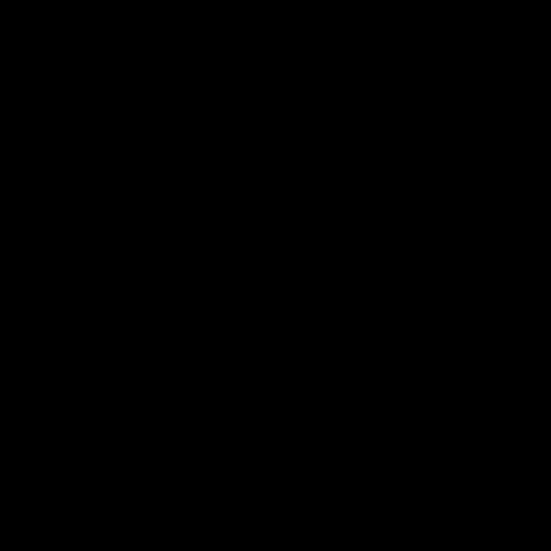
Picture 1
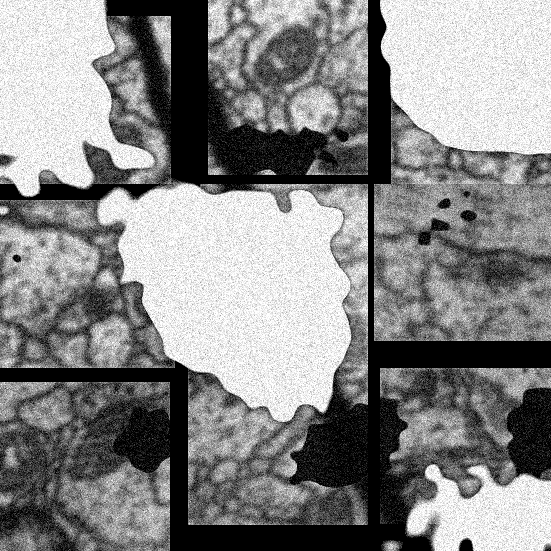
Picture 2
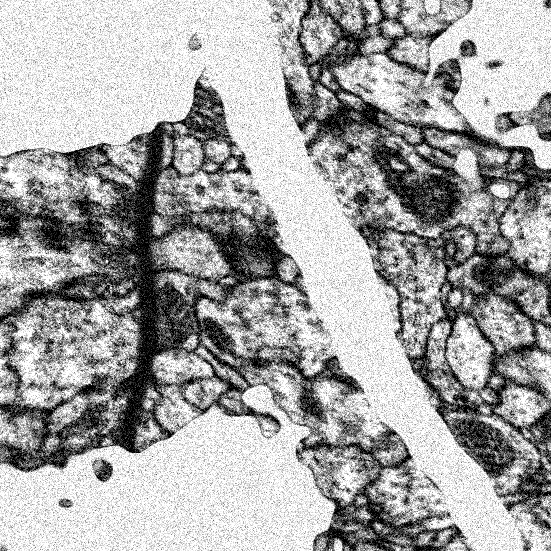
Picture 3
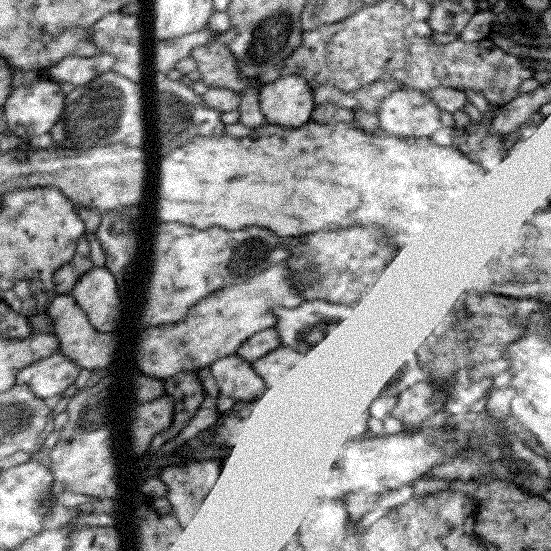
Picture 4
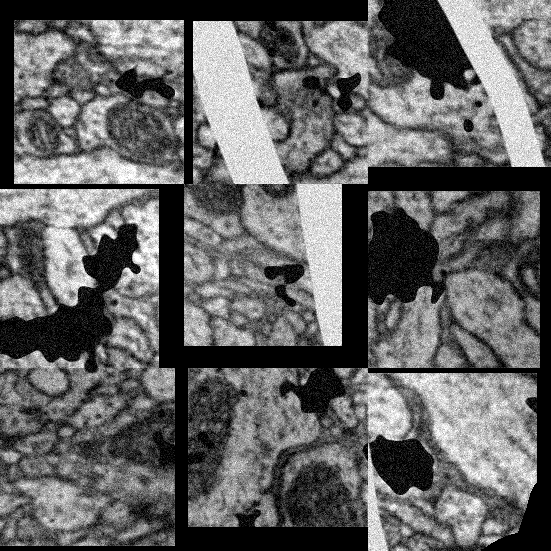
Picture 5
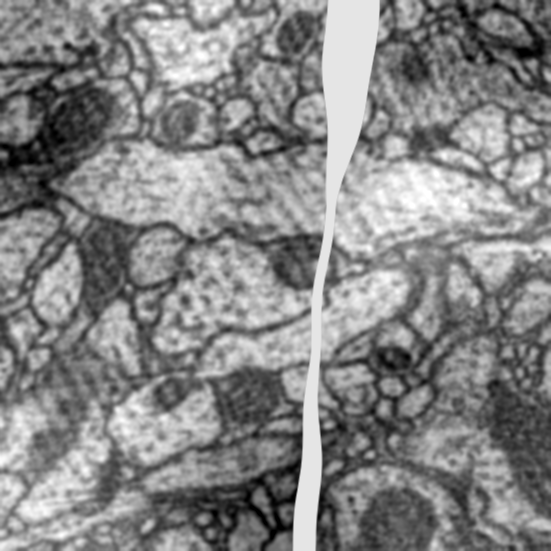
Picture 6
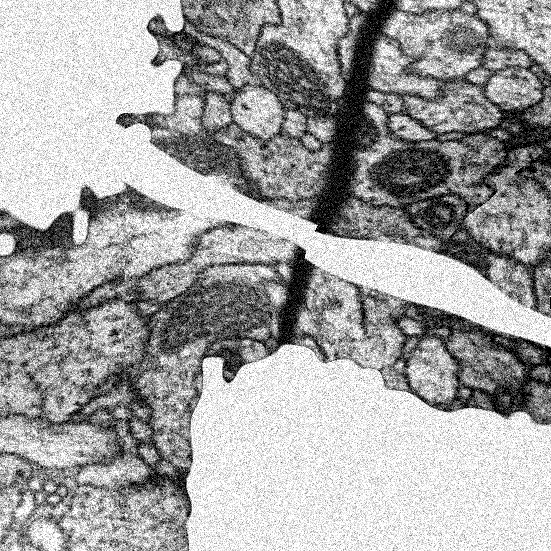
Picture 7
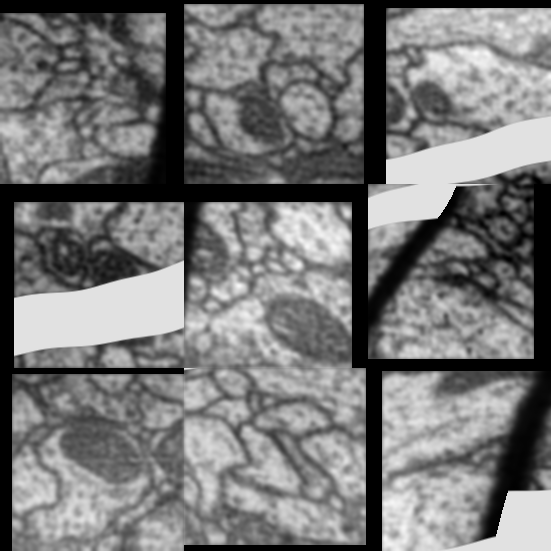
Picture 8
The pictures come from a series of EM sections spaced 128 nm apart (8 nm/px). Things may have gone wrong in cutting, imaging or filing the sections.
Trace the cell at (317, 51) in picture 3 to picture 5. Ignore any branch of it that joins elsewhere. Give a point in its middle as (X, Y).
(303, 98)

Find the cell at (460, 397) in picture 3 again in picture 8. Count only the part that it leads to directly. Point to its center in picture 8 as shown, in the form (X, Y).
(72, 397)

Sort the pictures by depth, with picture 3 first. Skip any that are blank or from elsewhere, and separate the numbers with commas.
3, 7, 8, 2, 4, 6, 5

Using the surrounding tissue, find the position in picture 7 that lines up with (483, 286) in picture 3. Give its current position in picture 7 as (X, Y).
(436, 317)

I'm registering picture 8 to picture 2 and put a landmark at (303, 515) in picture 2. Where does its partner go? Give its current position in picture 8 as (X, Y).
(283, 536)

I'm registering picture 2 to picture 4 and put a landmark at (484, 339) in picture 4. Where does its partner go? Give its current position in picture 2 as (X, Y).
(426, 285)

